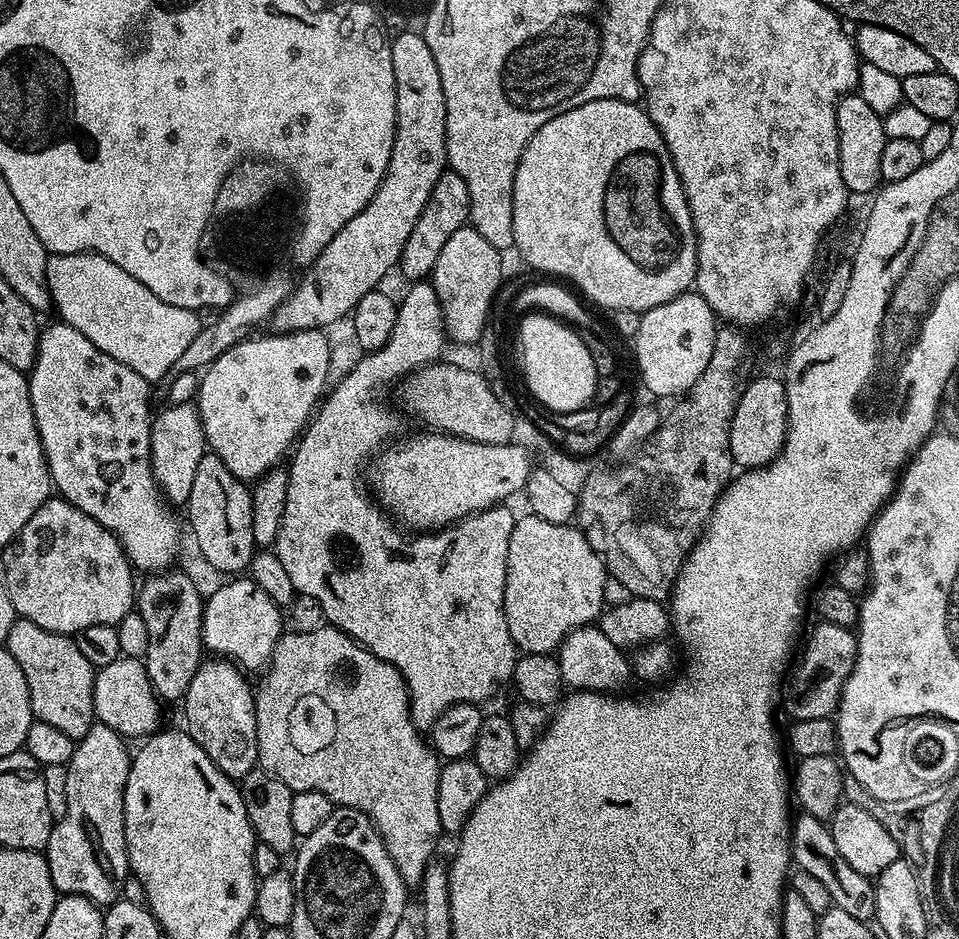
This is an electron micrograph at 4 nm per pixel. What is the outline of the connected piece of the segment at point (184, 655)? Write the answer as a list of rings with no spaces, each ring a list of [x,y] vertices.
[[[165,570],[149,575],[148,580],[138,588],[138,610],[142,614],[142,622],[146,622],[146,630],[150,634],[150,646],[144,655],[144,668],[161,701],[176,700],[183,701],[190,682],[198,670],[201,660],[206,656],[206,645],[204,643],[204,631],[202,630],[202,614],[204,613],[205,597],[200,596],[196,584],[184,572],[177,570]]]

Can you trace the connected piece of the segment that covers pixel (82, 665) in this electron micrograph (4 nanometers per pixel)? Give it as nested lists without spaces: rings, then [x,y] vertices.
[[[18,618],[10,626],[6,647],[10,654],[14,654],[14,662],[22,666],[22,674],[26,674],[33,717],[62,730],[62,734],[70,734],[74,741],[82,739],[96,715],[94,682],[97,669],[86,662],[75,639],[62,632],[42,630],[42,626]]]

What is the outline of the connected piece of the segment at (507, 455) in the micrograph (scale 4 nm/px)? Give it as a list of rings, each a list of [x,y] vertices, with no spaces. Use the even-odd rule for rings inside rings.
[[[439,430],[423,431],[417,436],[408,436],[405,440],[397,439],[389,443],[387,447],[376,453],[370,464],[370,472],[372,468],[370,488],[375,499],[393,521],[401,525],[404,523],[405,529],[446,528],[449,524],[455,524],[456,521],[472,515],[473,512],[485,512],[487,508],[503,505],[505,498],[511,493],[527,489],[534,461],[531,454],[522,445],[516,444],[517,442],[483,444],[473,440],[463,440],[458,436],[449,436],[448,433]]]

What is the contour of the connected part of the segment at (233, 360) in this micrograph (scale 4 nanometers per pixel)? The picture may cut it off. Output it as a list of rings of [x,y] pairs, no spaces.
[[[307,328],[301,332],[271,335],[257,335],[241,344],[235,344],[233,348],[226,350],[226,354],[203,369],[200,389],[196,391],[194,401],[200,412],[204,438],[211,455],[222,458],[222,462],[226,462],[226,470],[230,470],[234,478],[245,482],[255,482],[269,468],[277,467],[283,461],[280,459],[283,458],[284,451],[286,456],[289,449],[297,443],[325,395],[324,383],[328,380],[328,367],[332,364],[332,348],[323,331]]]

